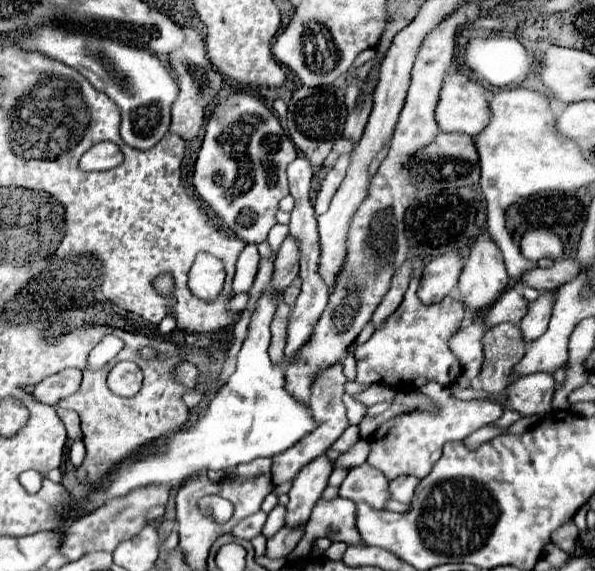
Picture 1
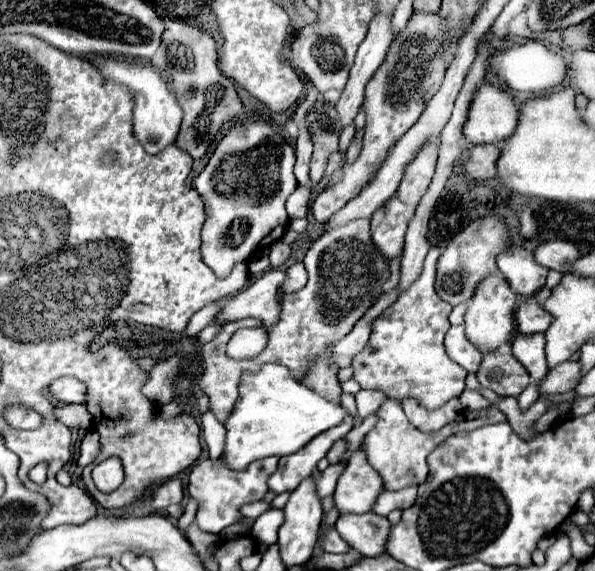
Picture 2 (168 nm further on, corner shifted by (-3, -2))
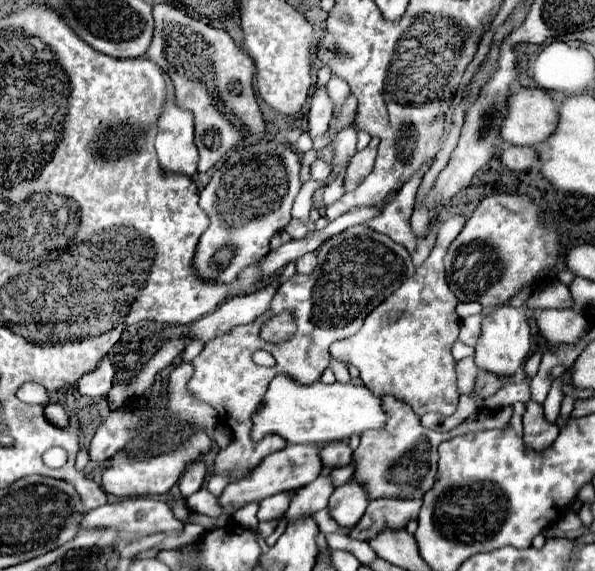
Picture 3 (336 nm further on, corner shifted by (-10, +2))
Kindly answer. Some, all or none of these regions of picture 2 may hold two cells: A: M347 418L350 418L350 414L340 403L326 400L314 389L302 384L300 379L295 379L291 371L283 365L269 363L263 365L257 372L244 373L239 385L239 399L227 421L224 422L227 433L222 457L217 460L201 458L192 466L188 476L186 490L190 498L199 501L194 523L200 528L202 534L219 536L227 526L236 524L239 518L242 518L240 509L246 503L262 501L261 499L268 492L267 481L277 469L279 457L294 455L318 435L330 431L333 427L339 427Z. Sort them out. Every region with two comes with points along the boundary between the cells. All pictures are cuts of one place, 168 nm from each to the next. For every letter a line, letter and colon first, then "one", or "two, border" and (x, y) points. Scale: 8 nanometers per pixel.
A: two, border (223, 457), (233, 469), (242, 469), (255, 459), (267, 455), (278, 457)

